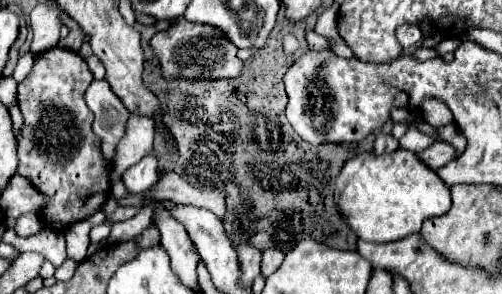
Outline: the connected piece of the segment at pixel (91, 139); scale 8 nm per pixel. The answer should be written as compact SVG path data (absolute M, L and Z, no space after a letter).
M55 46L39 54L31 74L19 84L17 102L29 132L23 132L17 140L17 172L49 196L49 204L43 210L47 226L63 228L87 220L109 198L109 164L101 156L99 138L91 130L93 114L83 100L91 80L93 74L85 58L73 50Z

